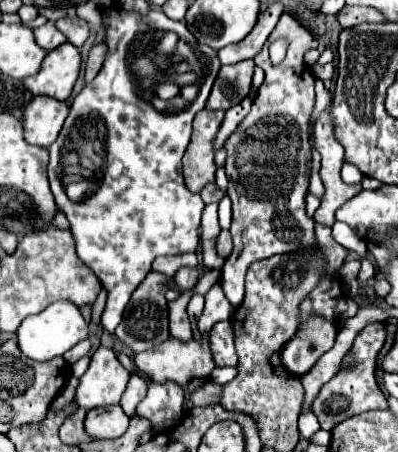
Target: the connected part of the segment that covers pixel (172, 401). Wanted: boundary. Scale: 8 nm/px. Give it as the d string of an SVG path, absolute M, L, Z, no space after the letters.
M149 383L147 397L137 405L137 415L149 419L153 429L175 425L183 417L183 389L177 383Z

